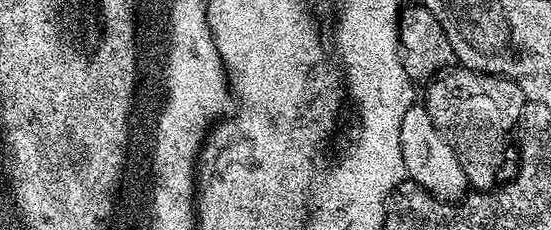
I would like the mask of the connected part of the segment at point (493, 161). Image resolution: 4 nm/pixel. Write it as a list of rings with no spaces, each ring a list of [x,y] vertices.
[[[461,66],[451,67],[433,77],[425,88],[424,106],[460,158],[467,185],[480,192],[491,191],[499,183],[498,171],[506,160],[510,144],[512,148],[512,137],[526,105],[526,95],[508,78]]]

